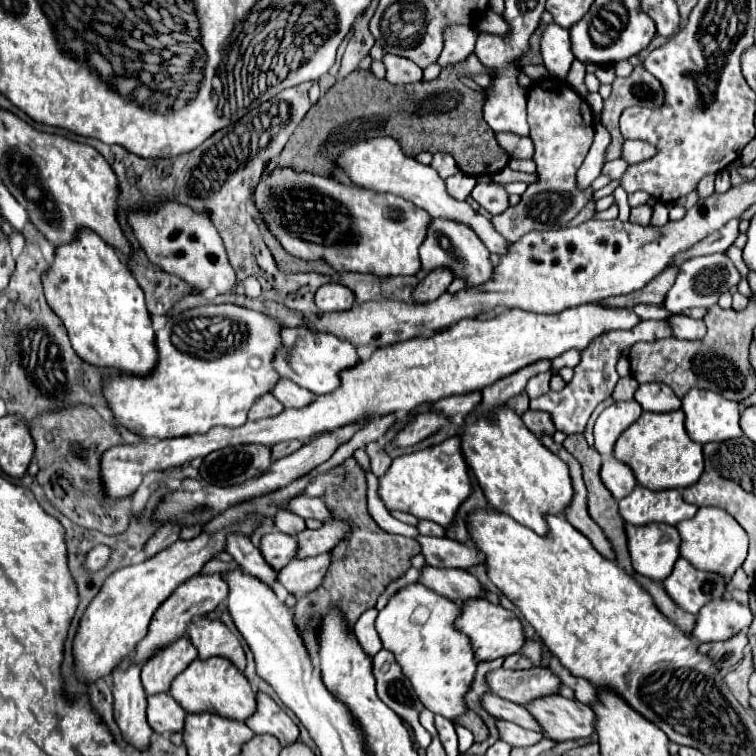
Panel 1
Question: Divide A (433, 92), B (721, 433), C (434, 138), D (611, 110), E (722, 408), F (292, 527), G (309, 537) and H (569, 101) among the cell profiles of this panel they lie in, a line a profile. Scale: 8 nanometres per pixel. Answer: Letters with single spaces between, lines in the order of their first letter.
A C
B E
D
F
G
H

